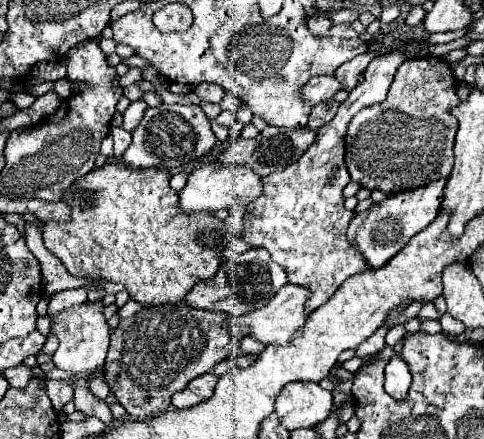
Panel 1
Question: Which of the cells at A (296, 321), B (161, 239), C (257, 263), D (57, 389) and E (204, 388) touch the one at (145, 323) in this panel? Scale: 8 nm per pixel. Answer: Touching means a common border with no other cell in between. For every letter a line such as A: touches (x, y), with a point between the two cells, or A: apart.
A: touches (239, 324)
B: touches (161, 305)
C: touches (210, 309)
D: apart
E: touches (186, 386)

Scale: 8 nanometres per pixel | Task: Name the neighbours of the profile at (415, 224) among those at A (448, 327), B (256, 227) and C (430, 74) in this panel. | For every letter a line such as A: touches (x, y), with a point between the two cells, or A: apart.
A: apart
B: touches (355, 246)
C: touches (420, 186)

